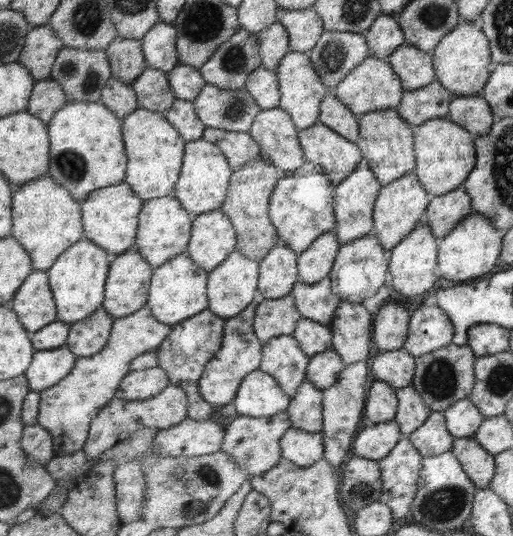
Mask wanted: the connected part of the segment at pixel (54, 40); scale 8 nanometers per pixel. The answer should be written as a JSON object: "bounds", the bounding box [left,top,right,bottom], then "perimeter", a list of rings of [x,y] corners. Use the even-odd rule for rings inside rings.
{"bounds":[19,24,64,82],"perimeter":[[[49,24],[32,27],[19,61],[28,67],[37,82],[48,80],[60,50],[64,47],[61,38]]]}

